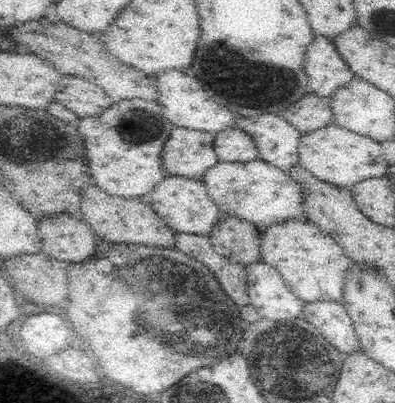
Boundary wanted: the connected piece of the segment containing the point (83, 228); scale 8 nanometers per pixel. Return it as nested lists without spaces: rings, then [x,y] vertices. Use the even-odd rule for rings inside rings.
[[[57,214],[53,218],[38,220],[41,253],[67,264],[89,260],[97,250],[97,236],[82,220]]]

